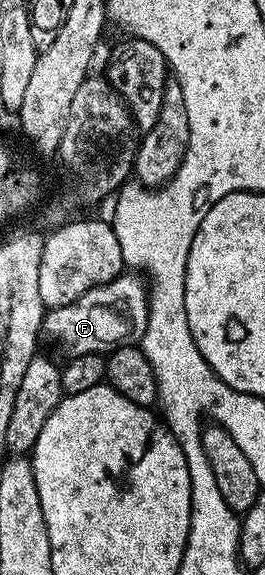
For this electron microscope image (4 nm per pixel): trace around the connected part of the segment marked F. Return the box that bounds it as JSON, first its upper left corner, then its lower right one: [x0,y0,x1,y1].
[43,272,148,355]

